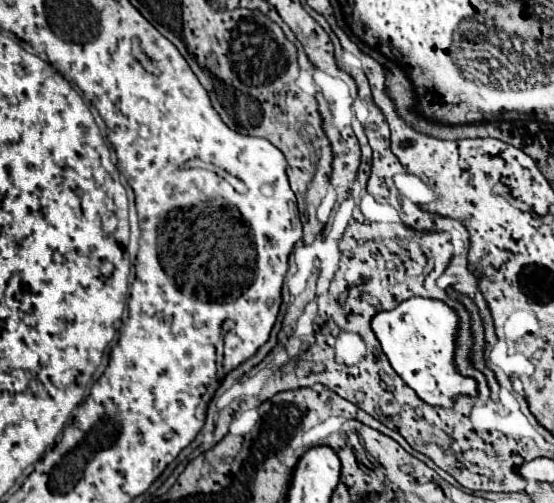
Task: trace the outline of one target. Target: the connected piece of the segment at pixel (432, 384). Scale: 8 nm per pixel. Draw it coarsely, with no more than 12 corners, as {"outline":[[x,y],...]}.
{"outline":[[411,297],[371,323],[395,373],[429,405],[477,397],[457,373],[459,315]]}

